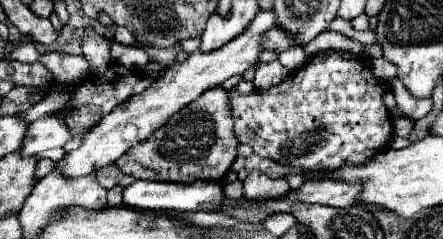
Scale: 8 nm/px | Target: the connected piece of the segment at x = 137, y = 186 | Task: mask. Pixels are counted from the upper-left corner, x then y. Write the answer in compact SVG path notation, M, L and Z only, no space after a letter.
M134 181L124 189L124 203L142 209L142 211L206 211L206 213L218 213L220 211L220 197L222 197L222 183L214 181L194 181L192 185L168 185L168 183L156 183L156 181Z

